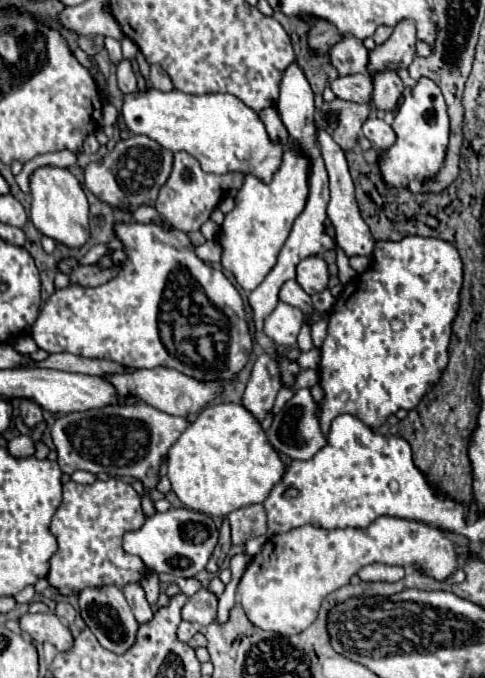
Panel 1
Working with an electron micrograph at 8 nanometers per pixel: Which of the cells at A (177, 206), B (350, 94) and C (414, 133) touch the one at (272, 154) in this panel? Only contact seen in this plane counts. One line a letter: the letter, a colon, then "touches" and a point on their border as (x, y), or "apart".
A: touches (203, 169)
B: apart
C: apart

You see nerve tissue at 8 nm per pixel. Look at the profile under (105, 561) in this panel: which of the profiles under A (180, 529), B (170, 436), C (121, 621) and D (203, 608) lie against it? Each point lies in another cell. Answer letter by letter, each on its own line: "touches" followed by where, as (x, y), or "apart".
A: touches (128, 552)
B: touches (119, 478)
C: touches (101, 587)
D: apart

